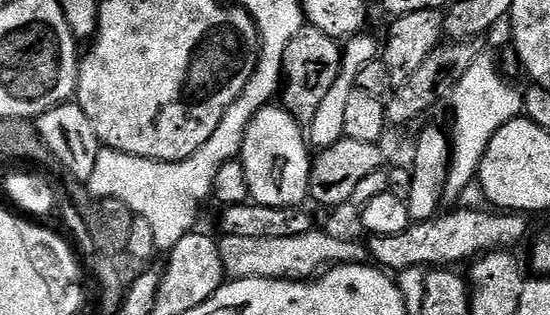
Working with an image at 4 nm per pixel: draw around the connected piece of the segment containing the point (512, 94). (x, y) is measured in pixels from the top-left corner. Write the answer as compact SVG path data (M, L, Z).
M480 54L468 66L468 74L460 78L454 88L454 132L452 131L452 151L450 153L450 173L446 179L447 201L454 200L469 184L475 183L478 167L488 150L488 142L508 122L519 119L523 115L521 91L517 92L504 77L498 73L494 60L486 54Z

